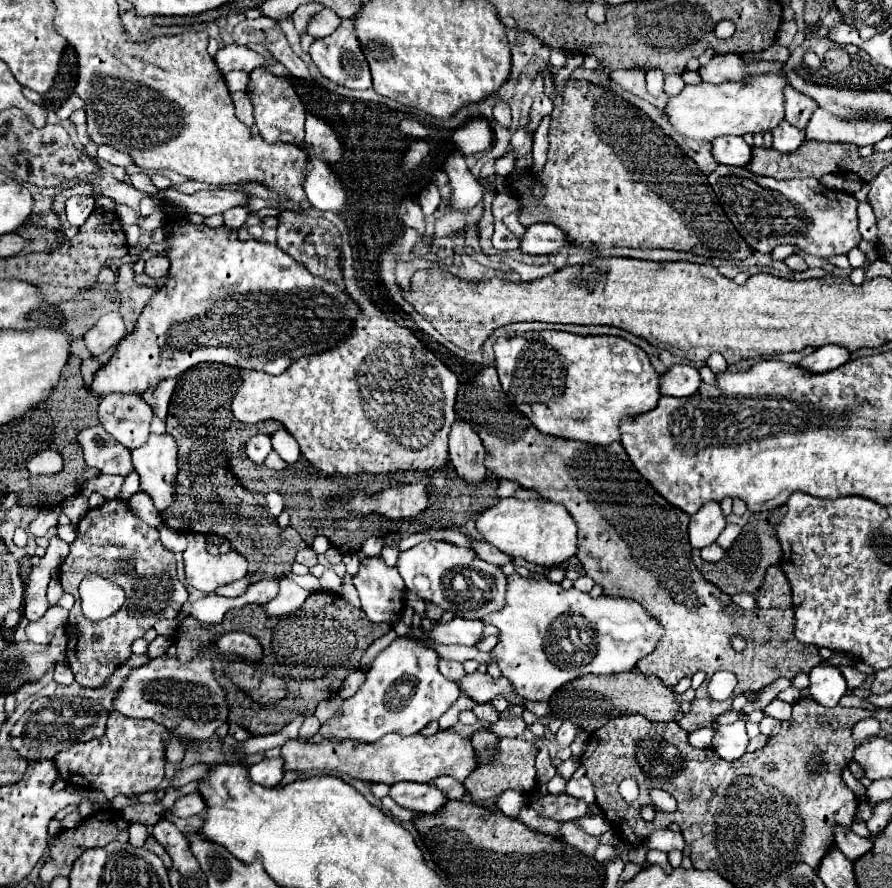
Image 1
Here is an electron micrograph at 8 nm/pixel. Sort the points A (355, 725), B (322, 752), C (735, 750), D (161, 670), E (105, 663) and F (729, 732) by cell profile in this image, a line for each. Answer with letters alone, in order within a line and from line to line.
A
B
C F
D
E

